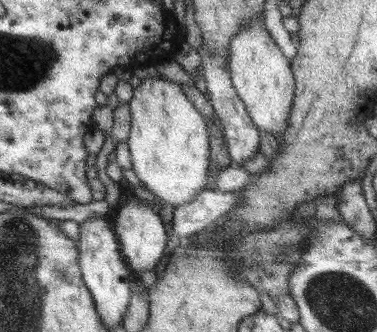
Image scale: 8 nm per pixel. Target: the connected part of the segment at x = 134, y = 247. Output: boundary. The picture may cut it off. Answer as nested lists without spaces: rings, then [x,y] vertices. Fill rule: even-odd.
[[[127,203],[118,210],[116,218],[112,219],[113,231],[116,233],[121,253],[136,278],[141,278],[147,270],[153,270],[162,256],[164,248],[168,244],[168,232],[166,224],[159,213],[153,211],[148,205],[140,203]]]

